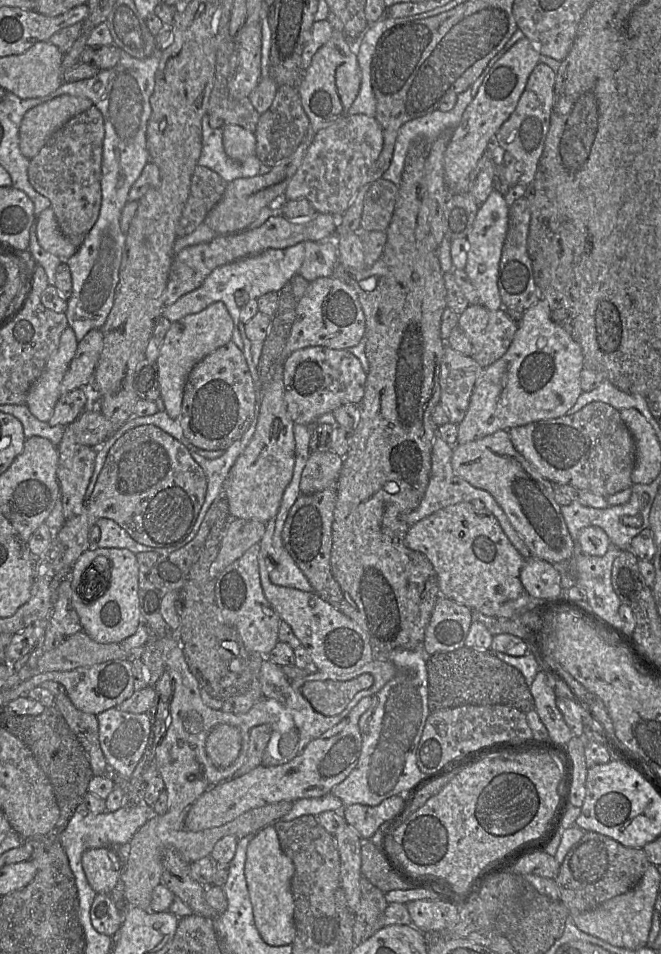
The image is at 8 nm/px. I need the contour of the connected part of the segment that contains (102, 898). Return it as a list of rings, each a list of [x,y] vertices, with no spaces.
[[[97,893],[90,908],[93,927],[101,934],[113,936],[120,928],[123,913],[109,894]]]

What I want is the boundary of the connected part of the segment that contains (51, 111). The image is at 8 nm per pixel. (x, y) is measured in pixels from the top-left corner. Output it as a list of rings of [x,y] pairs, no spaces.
[[[63,94],[29,109],[19,128],[21,153],[31,160],[58,129],[92,105],[86,97]]]

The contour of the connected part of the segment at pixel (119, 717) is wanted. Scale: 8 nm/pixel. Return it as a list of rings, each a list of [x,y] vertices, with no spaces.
[[[110,708],[97,715],[99,742],[110,772],[130,779],[142,758],[150,732],[148,713],[133,714]]]

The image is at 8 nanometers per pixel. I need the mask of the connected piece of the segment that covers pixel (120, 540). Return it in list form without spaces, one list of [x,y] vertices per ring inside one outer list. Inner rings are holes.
[[[107,518],[98,519],[95,523],[100,528],[98,547],[100,548],[125,548],[137,554],[139,552],[155,552],[158,555],[168,555],[175,551],[175,546],[152,547],[135,541],[115,521]]]

